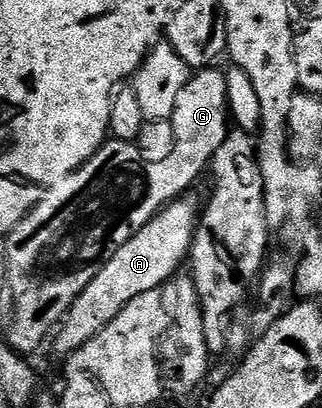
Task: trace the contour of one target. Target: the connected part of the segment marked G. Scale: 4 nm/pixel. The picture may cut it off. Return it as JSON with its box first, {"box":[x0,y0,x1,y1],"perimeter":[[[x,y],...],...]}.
{"box":[131,69,229,230],"perimeter":[[[199,69],[191,76],[191,80],[181,89],[181,93],[177,93],[177,105],[175,112],[172,113],[170,121],[173,125],[173,133],[175,134],[175,144],[173,145],[173,153],[169,153],[169,157],[165,157],[165,161],[160,163],[147,164],[148,173],[151,174],[149,181],[149,193],[147,195],[147,203],[143,203],[143,207],[139,207],[139,211],[135,211],[135,215],[131,215],[131,227],[141,230],[154,215],[159,214],[169,203],[174,203],[195,183],[195,178],[199,174],[206,172],[211,165],[211,159],[217,153],[217,149],[221,147],[225,141],[229,130],[229,112],[227,110],[227,76],[222,70],[216,69]]]}

